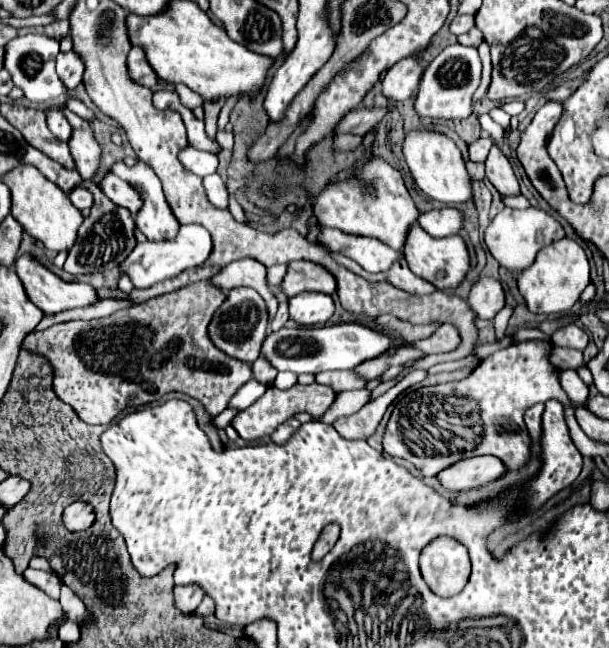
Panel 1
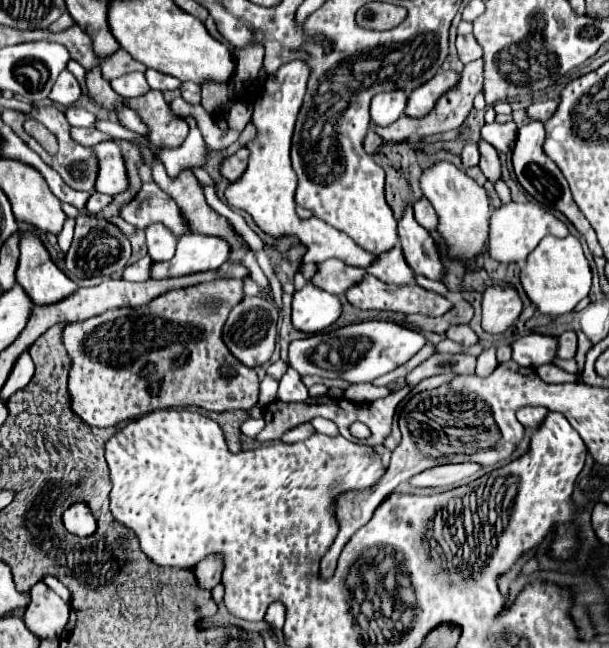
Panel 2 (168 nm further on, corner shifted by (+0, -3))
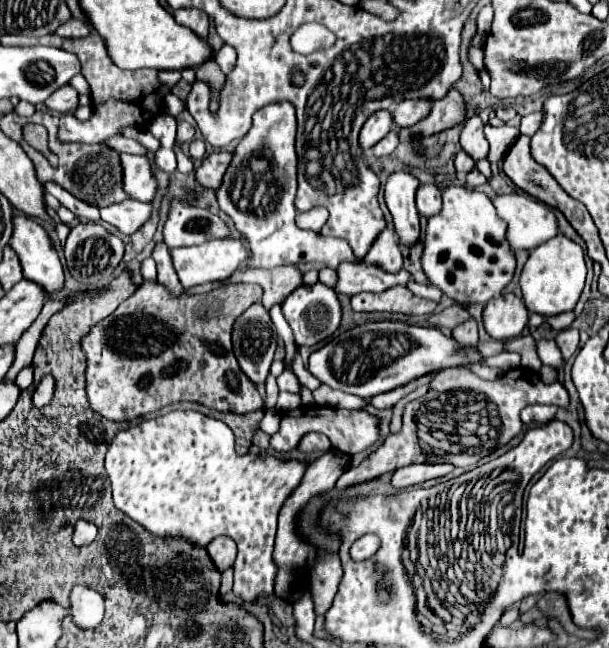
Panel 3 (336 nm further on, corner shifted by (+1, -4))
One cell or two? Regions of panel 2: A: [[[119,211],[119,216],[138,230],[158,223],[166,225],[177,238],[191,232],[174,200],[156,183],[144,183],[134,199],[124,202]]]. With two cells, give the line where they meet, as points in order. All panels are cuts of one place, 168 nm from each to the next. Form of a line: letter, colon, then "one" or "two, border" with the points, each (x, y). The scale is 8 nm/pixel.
A: one

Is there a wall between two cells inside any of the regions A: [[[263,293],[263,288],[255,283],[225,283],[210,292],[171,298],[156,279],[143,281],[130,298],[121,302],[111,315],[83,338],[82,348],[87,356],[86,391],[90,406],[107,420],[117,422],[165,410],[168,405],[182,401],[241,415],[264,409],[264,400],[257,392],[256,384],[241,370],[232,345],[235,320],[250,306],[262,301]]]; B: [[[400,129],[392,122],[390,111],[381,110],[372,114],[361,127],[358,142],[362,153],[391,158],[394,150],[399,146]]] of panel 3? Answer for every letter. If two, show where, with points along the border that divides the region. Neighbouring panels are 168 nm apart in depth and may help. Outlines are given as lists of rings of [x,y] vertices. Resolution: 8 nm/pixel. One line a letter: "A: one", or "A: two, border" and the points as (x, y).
A: one
B: two, border (393, 124), (391, 129), (370, 152)

